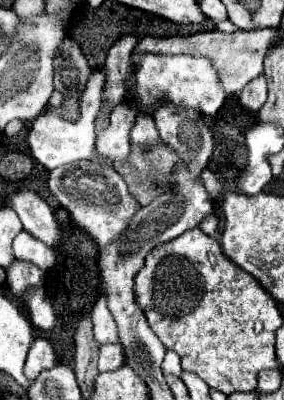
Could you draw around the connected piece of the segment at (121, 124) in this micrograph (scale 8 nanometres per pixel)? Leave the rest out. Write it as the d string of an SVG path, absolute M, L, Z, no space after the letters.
M129 101L117 105L109 115L109 127L97 137L97 151L111 161L125 161L131 147L131 127L137 117L137 107Z

